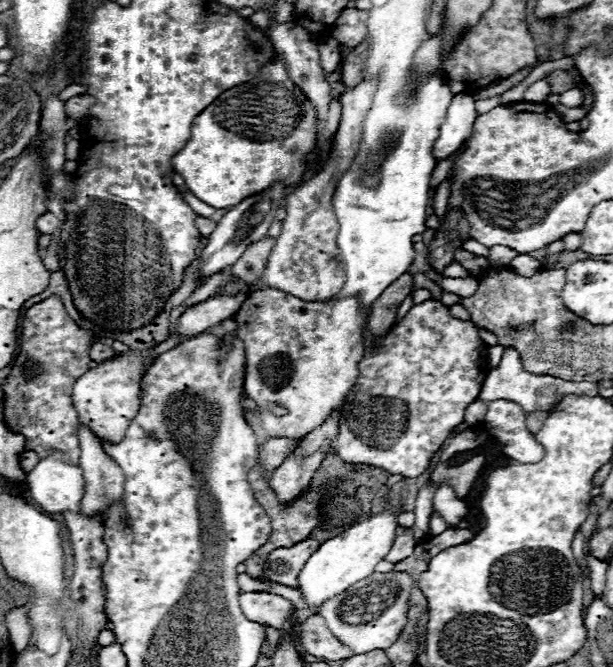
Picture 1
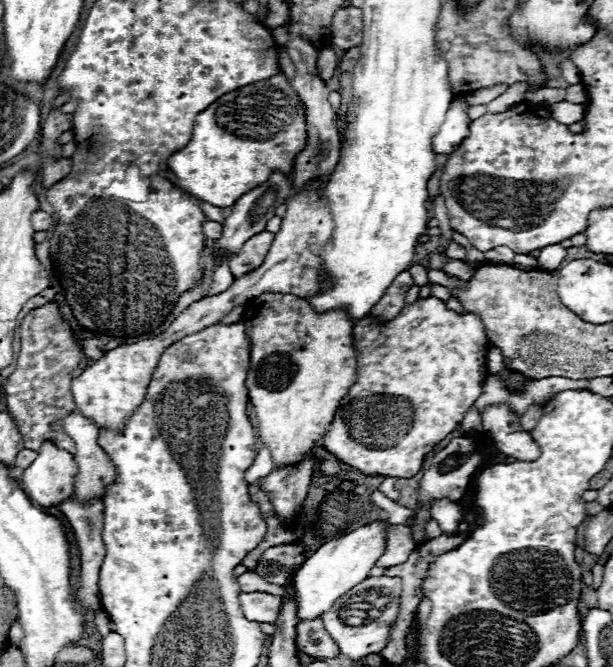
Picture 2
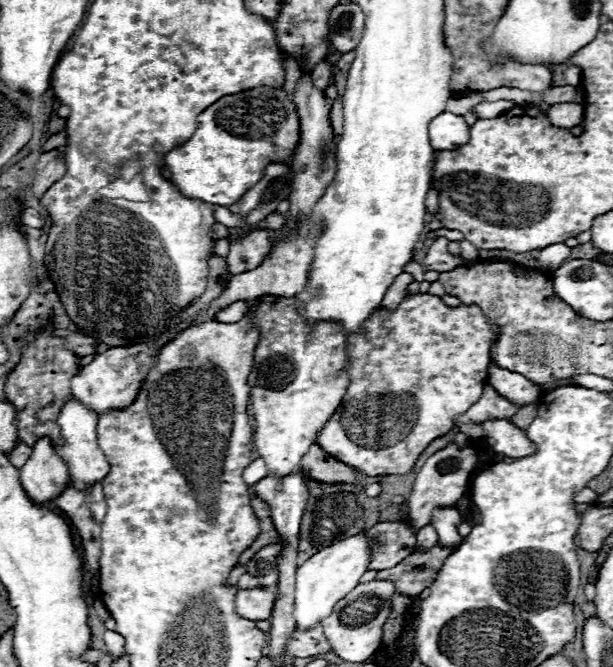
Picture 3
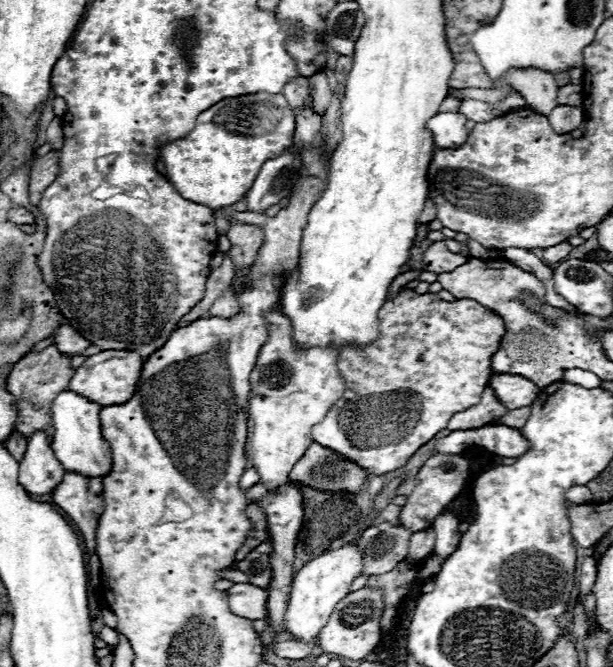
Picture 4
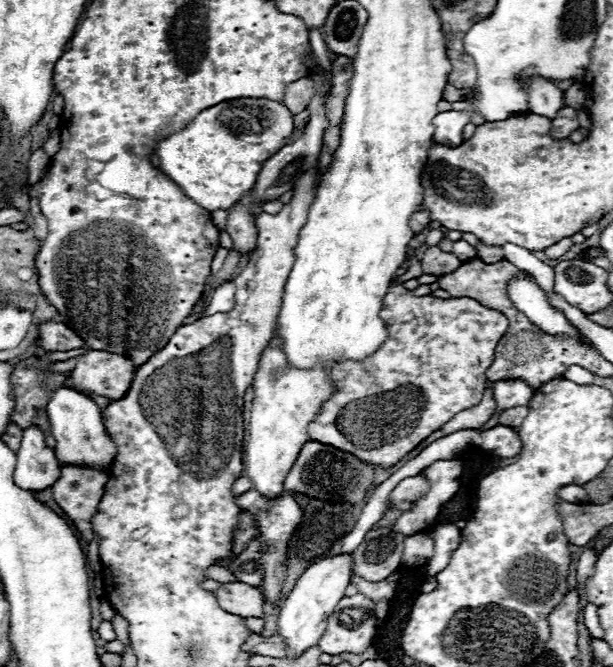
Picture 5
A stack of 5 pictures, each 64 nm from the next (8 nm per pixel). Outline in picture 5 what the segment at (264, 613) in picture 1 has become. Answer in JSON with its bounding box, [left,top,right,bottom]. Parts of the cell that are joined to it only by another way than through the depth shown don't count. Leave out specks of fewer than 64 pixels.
[214,582,264,618]

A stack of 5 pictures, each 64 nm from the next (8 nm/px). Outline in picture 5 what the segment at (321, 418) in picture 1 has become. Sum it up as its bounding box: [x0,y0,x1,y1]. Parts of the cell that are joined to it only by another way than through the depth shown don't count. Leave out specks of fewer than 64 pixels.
[242,330,332,498]

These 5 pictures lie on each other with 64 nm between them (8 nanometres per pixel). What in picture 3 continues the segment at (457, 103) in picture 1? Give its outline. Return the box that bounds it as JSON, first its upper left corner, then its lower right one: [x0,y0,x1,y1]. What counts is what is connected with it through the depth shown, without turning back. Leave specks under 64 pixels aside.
[428,112,469,150]

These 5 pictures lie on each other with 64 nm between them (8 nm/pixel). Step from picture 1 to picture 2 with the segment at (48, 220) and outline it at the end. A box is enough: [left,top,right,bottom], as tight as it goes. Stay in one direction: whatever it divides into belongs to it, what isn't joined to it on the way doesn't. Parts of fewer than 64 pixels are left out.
[30,210,54,230]

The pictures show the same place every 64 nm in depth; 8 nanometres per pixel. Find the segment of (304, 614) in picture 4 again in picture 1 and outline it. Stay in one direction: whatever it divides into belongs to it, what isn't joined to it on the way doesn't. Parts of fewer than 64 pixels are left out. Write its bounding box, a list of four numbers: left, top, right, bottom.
[298,508,398,612]

